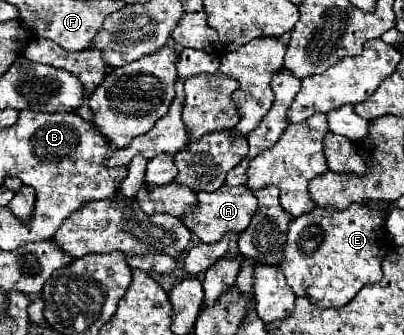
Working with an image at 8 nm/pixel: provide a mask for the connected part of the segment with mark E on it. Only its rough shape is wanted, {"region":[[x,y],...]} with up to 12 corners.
{"region":[[316,206],[278,264],[296,296],[348,304],[382,280],[386,214]]}

